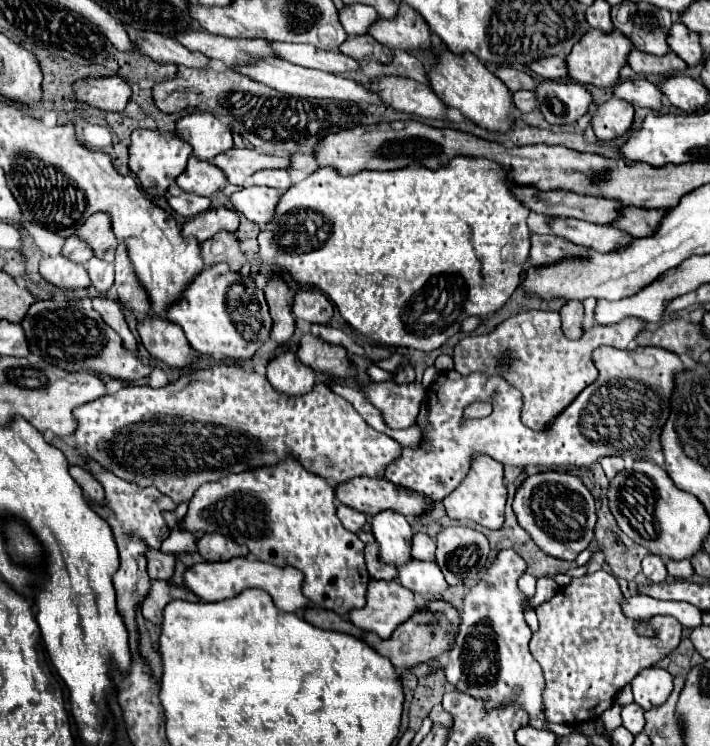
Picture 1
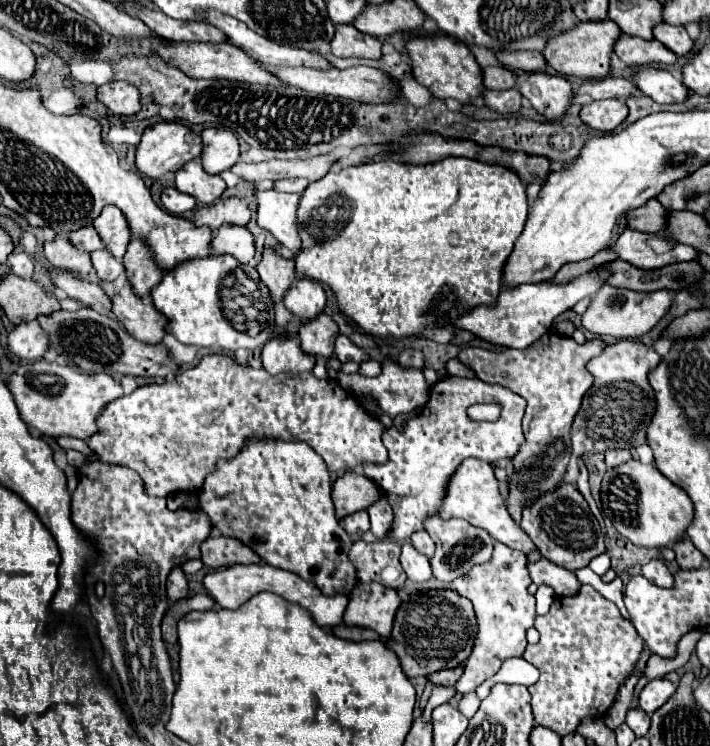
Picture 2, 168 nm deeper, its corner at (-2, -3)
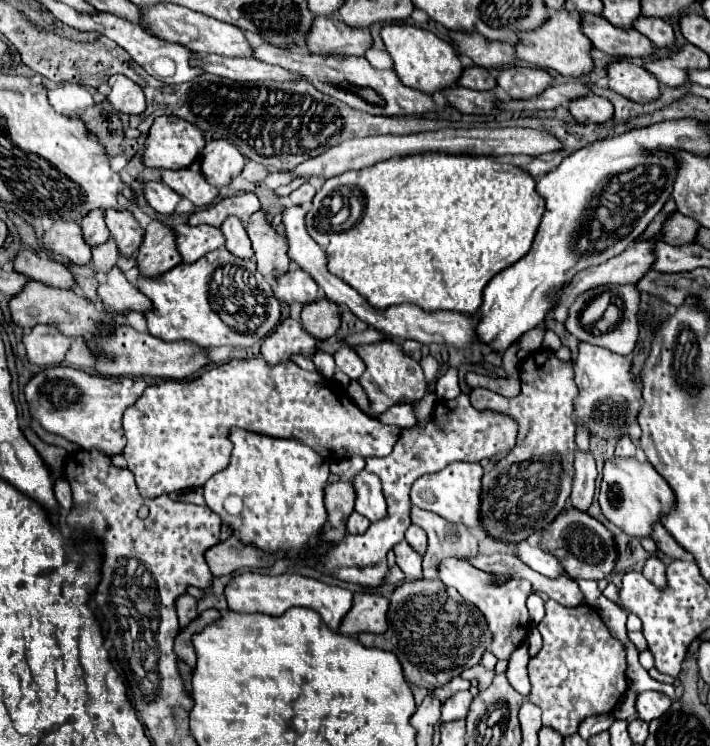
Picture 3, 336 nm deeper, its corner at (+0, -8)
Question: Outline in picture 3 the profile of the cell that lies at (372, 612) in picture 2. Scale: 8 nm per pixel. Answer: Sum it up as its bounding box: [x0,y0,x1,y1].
[339,593,389,635]

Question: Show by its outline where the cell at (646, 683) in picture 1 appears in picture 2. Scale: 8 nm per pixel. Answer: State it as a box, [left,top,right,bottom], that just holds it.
[639,678,677,714]

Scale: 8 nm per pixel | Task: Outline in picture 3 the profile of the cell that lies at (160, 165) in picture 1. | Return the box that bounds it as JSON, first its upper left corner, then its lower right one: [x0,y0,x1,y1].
[143,115,205,169]

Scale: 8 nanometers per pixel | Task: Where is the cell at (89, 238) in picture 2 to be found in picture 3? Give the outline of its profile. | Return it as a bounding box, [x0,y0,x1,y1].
[81,209,109,245]

